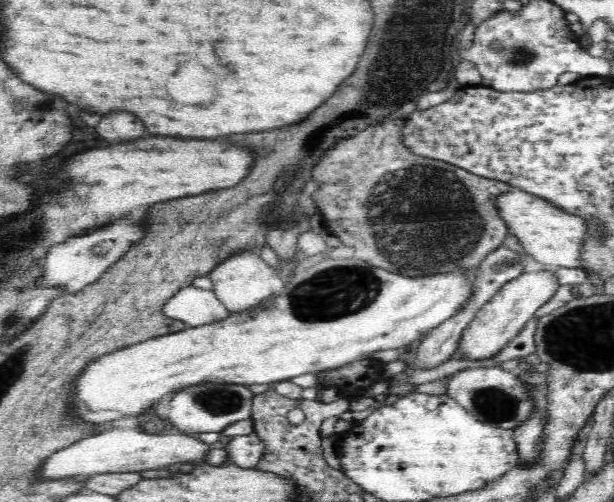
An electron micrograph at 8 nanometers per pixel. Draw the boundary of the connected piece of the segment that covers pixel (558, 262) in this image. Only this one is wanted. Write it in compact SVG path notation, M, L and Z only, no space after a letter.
M513 188L508 193L496 197L496 208L504 218L508 233L515 235L526 253L541 265L553 265L558 268L582 268L582 243L588 237L586 218L570 214L556 207L552 202L531 194L521 188Z

